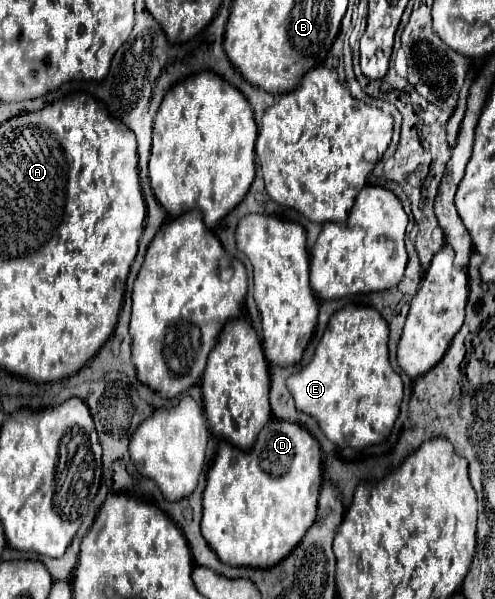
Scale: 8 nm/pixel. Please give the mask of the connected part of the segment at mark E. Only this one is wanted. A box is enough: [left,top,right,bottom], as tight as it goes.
[286,305,402,449]

